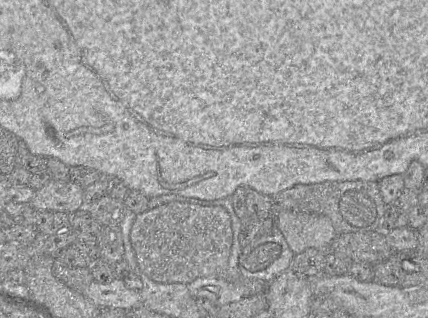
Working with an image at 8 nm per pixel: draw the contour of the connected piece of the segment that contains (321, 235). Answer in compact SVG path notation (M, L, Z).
M274 206L274 219L294 254L307 248L327 251L337 235L331 220L324 215L292 210L276 212Z

